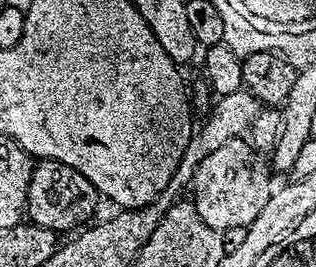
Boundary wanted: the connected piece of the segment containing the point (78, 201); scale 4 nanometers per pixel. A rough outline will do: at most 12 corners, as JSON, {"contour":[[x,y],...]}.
{"contour":[[34,163],[25,203],[32,223],[80,229],[99,193],[79,170]]}

